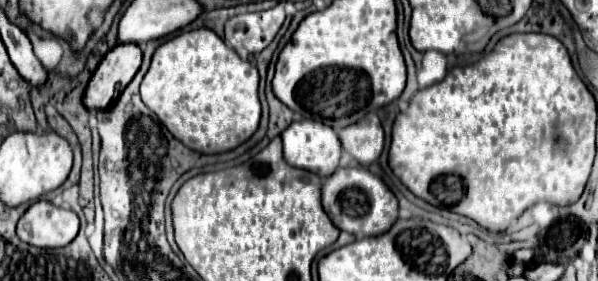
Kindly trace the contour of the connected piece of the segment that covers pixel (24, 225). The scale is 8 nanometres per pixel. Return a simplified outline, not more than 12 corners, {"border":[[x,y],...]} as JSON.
{"border":[[38,200],[18,236],[40,248],[70,244],[76,212]]}

